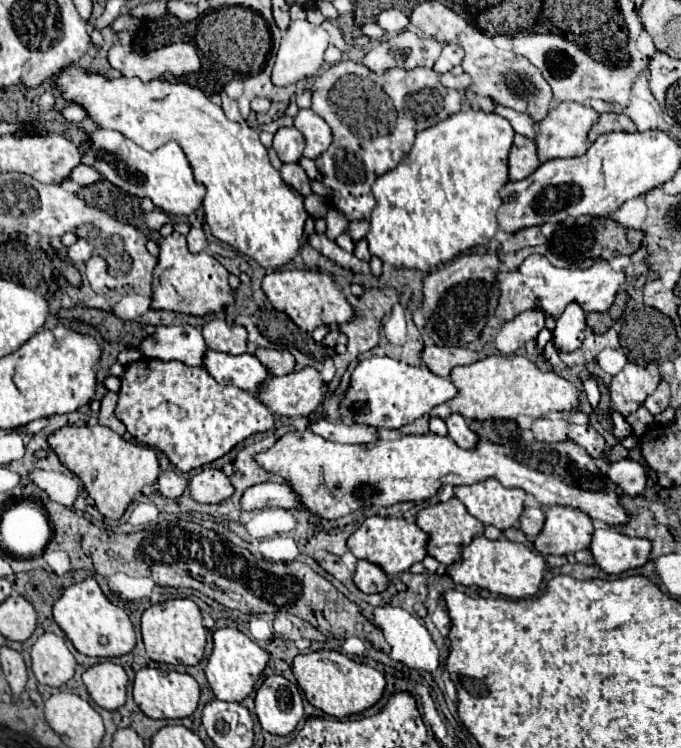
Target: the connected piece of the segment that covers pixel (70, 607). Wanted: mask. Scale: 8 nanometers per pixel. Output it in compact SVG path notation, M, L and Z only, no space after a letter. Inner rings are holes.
M92 577L68 587L62 593L62 597L54 603L54 621L72 641L76 651L90 657L120 657L130 653L136 645L136 633L126 611L110 603ZM100 637L108 637L108 645L100 645Z

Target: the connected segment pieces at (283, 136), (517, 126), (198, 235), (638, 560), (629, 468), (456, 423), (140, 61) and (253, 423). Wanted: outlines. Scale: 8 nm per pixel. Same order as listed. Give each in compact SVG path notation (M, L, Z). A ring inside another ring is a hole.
M282 127L274 135L274 149L282 163L298 163L304 151L304 135L296 127Z
M496 105L496 113L502 115L504 119L508 119L510 125L512 125L512 129L514 129L516 133L526 135L526 137L530 137L530 139L534 137L534 121L532 121L528 115L516 113L516 111L512 111L512 109L508 109L508 107L500 107L500 105Z
M190 227L190 233L186 235L186 239L188 239L190 253L200 253L208 247L208 239L206 239L202 227Z
M596 529L590 551L604 573L622 573L642 567L650 559L650 541L628 537L614 529Z
M622 459L616 463L610 463L608 477L612 483L618 485L618 489L630 497L638 497L646 489L646 473L644 467L638 461Z
M450 415L446 419L448 425L448 435L456 441L456 445L460 445L462 449L472 449L472 445L476 445L476 441L480 441L480 437L466 425L462 415Z
M114 43L108 51L108 61L126 77L150 81L166 73L183 76L200 70L200 58L194 45L174 43L147 53L136 52L131 45Z
M142 357L124 367L120 381L122 387L118 391L118 405L114 411L116 417L124 423L124 427L134 439L142 441L148 447L158 447L170 459L170 463L182 473L200 469L202 465L208 465L218 457L226 455L234 445L248 439L250 435L264 433L274 427L274 415L252 393L236 389L232 385L220 385L202 367L192 369L182 361L164 363Z

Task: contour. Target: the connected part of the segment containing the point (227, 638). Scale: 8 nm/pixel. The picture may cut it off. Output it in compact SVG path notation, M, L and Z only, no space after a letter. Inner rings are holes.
M224 627L214 631L214 651L206 665L208 683L220 701L244 701L252 691L256 681L260 679L262 671L266 669L268 653L260 649L252 639L240 633L234 627Z

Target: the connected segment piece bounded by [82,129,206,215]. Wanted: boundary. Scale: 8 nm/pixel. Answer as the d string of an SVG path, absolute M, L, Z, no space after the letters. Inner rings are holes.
M96 129L90 139L92 147L82 155L82 163L94 167L104 179L122 191L138 197L150 197L158 209L172 215L192 215L202 205L206 189L194 181L192 167L178 143L170 141L164 147L148 153L136 143L128 141L124 135L108 129Z

